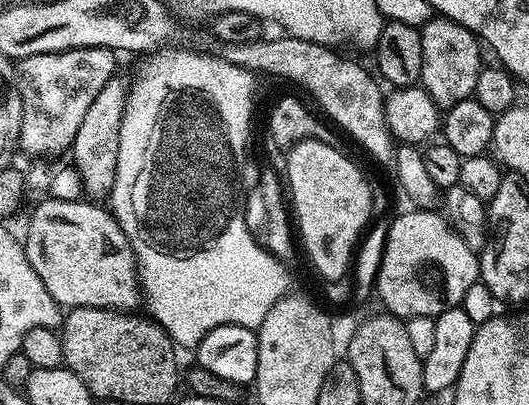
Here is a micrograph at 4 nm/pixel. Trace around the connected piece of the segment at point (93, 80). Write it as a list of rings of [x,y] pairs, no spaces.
[[[90,47],[19,58],[16,65],[22,95],[19,148],[36,155],[67,150],[74,135],[78,135],[78,126],[82,124],[90,103],[94,103],[98,96],[98,91],[106,87],[111,77],[117,76],[116,57],[113,50]]]

